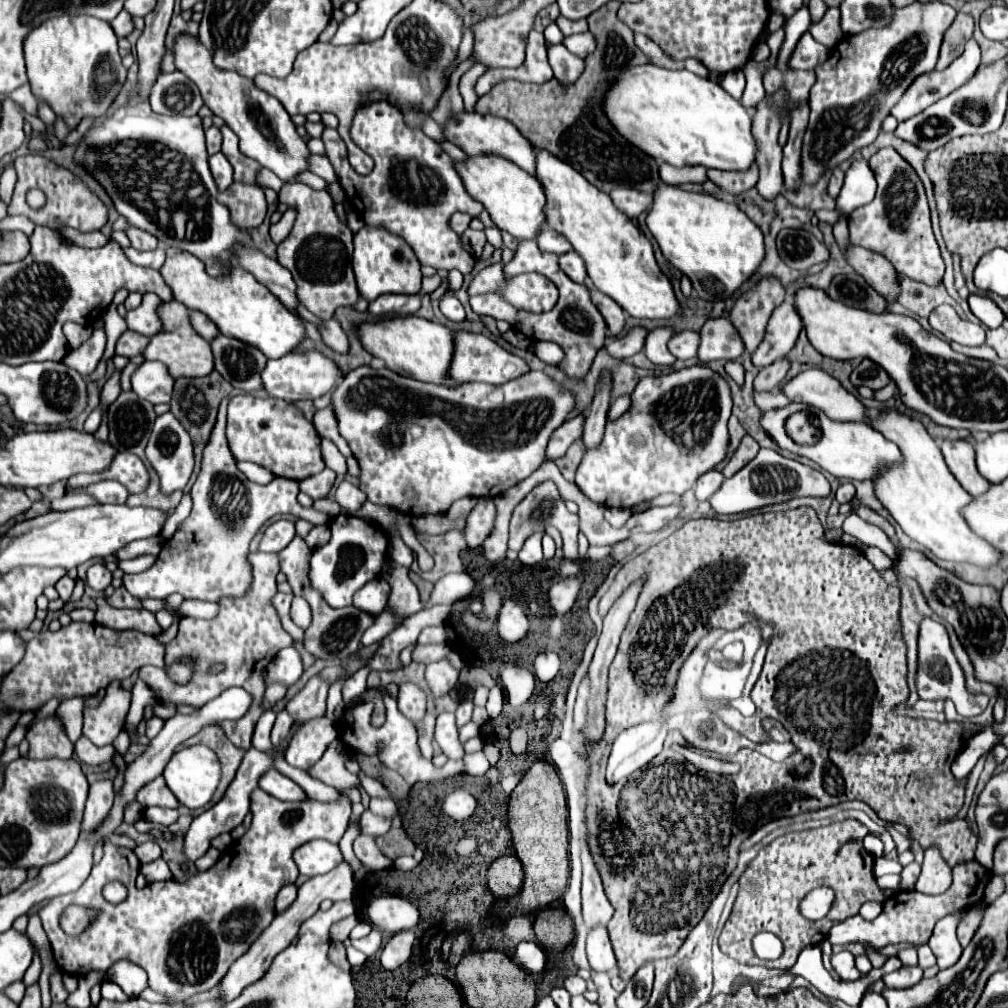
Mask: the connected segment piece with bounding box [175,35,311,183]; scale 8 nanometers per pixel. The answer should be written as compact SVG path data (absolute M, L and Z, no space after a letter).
M187 35L177 37L175 65L201 89L205 105L213 111L213 115L219 115L233 129L233 133L239 137L239 149L247 157L255 159L261 167L271 169L285 183L295 175L309 171L311 151L307 149L307 143L299 137L291 117L275 97L261 93L261 89L257 89L253 81L245 81L245 77L239 77L237 73L215 69L211 53L207 53L207 49L203 49L197 39L191 39Z

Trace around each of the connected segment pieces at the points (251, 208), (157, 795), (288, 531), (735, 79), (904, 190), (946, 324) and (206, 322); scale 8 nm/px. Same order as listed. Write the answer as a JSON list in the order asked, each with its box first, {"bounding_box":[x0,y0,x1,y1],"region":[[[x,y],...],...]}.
[{"bounding_box":[219,181,267,229],"region":[[[235,181],[227,191],[219,193],[219,201],[223,201],[231,209],[231,221],[243,229],[259,227],[267,213],[267,201],[261,187]]]},{"bounding_box":[137,775,179,807],"region":[[[163,775],[149,781],[147,785],[143,785],[137,793],[137,801],[143,805],[143,807],[151,807],[151,805],[159,805],[159,807],[179,807],[179,801],[177,797],[171,793],[171,789],[167,787]]]},{"bounding_box":[259,519,295,553],"region":[[[287,519],[275,521],[265,529],[265,533],[263,533],[261,541],[259,541],[259,551],[263,551],[263,553],[279,553],[281,549],[285,549],[291,543],[293,537],[295,537],[293,521],[287,521]]]},{"bounding_box":[721,71,745,99],"region":[[[743,71],[727,73],[727,75],[723,77],[723,81],[721,81],[721,87],[723,87],[729,95],[733,95],[735,99],[739,99],[741,93],[743,93],[743,89],[745,89],[745,73],[743,73]]]},{"bounding_box":[849,147,945,283],"region":[[[893,147],[879,149],[869,159],[869,167],[877,179],[877,195],[869,205],[857,207],[849,215],[849,239],[855,245],[883,253],[897,273],[905,277],[923,283],[941,283],[945,261],[931,229],[929,203],[919,175]]]},{"bounding_box":[929,305,986,345],"region":[[[939,305],[931,311],[929,323],[947,341],[957,341],[961,345],[985,345],[986,331],[982,325],[963,321],[957,311],[948,305]]]},{"bounding_box":[189,311,219,341],"region":[[[189,311],[189,321],[191,321],[193,329],[207,341],[211,341],[211,337],[219,335],[219,329],[215,327],[215,323],[201,311]]]}]

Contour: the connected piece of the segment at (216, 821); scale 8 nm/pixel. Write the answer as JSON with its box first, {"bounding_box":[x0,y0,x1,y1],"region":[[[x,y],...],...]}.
{"bounding_box":[183,723,301,861],"region":[[[295,723],[293,729],[289,731],[287,739],[285,739],[281,745],[273,745],[271,751],[259,751],[259,749],[253,749],[253,747],[251,747],[251,749],[245,753],[243,763],[241,763],[241,767],[239,767],[239,773],[235,775],[233,785],[229,785],[225,797],[223,797],[217,805],[213,805],[211,809],[207,809],[207,811],[203,811],[199,817],[195,817],[193,823],[191,823],[191,827],[187,829],[185,839],[183,839],[183,855],[185,855],[187,861],[197,861],[199,857],[203,857],[203,855],[207,853],[207,849],[211,847],[211,841],[213,841],[217,835],[221,835],[221,833],[231,833],[231,831],[243,821],[243,817],[245,817],[247,811],[249,811],[251,793],[259,787],[259,779],[261,779],[269,769],[275,769],[275,757],[285,753],[285,749],[287,749],[291,737],[295,735],[295,731],[297,731],[299,727],[301,727],[301,723]]]}

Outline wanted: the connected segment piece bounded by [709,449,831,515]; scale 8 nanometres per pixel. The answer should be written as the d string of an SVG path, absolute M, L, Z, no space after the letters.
M761 449L751 463L747 463L741 471L723 481L723 485L717 493L713 493L709 503L715 509L715 513L729 515L781 503L793 497L825 497L829 495L829 489L829 481L823 477L821 471L815 471L799 461L787 459L773 449Z

